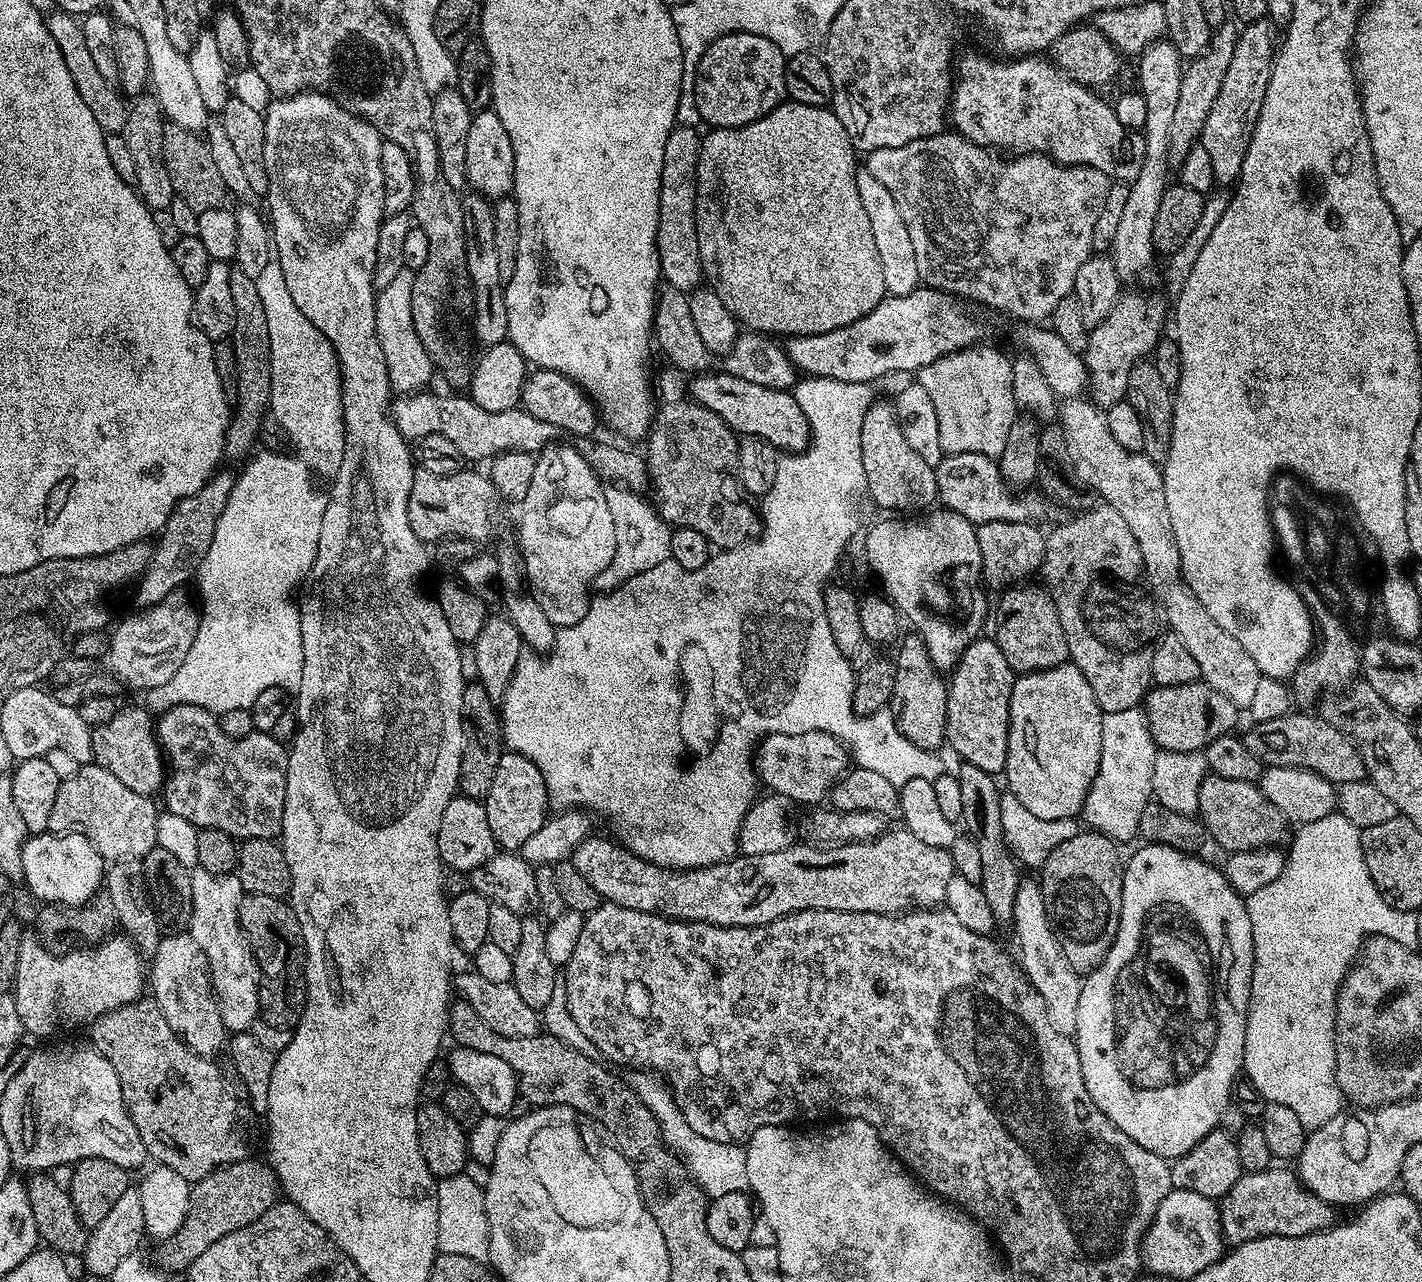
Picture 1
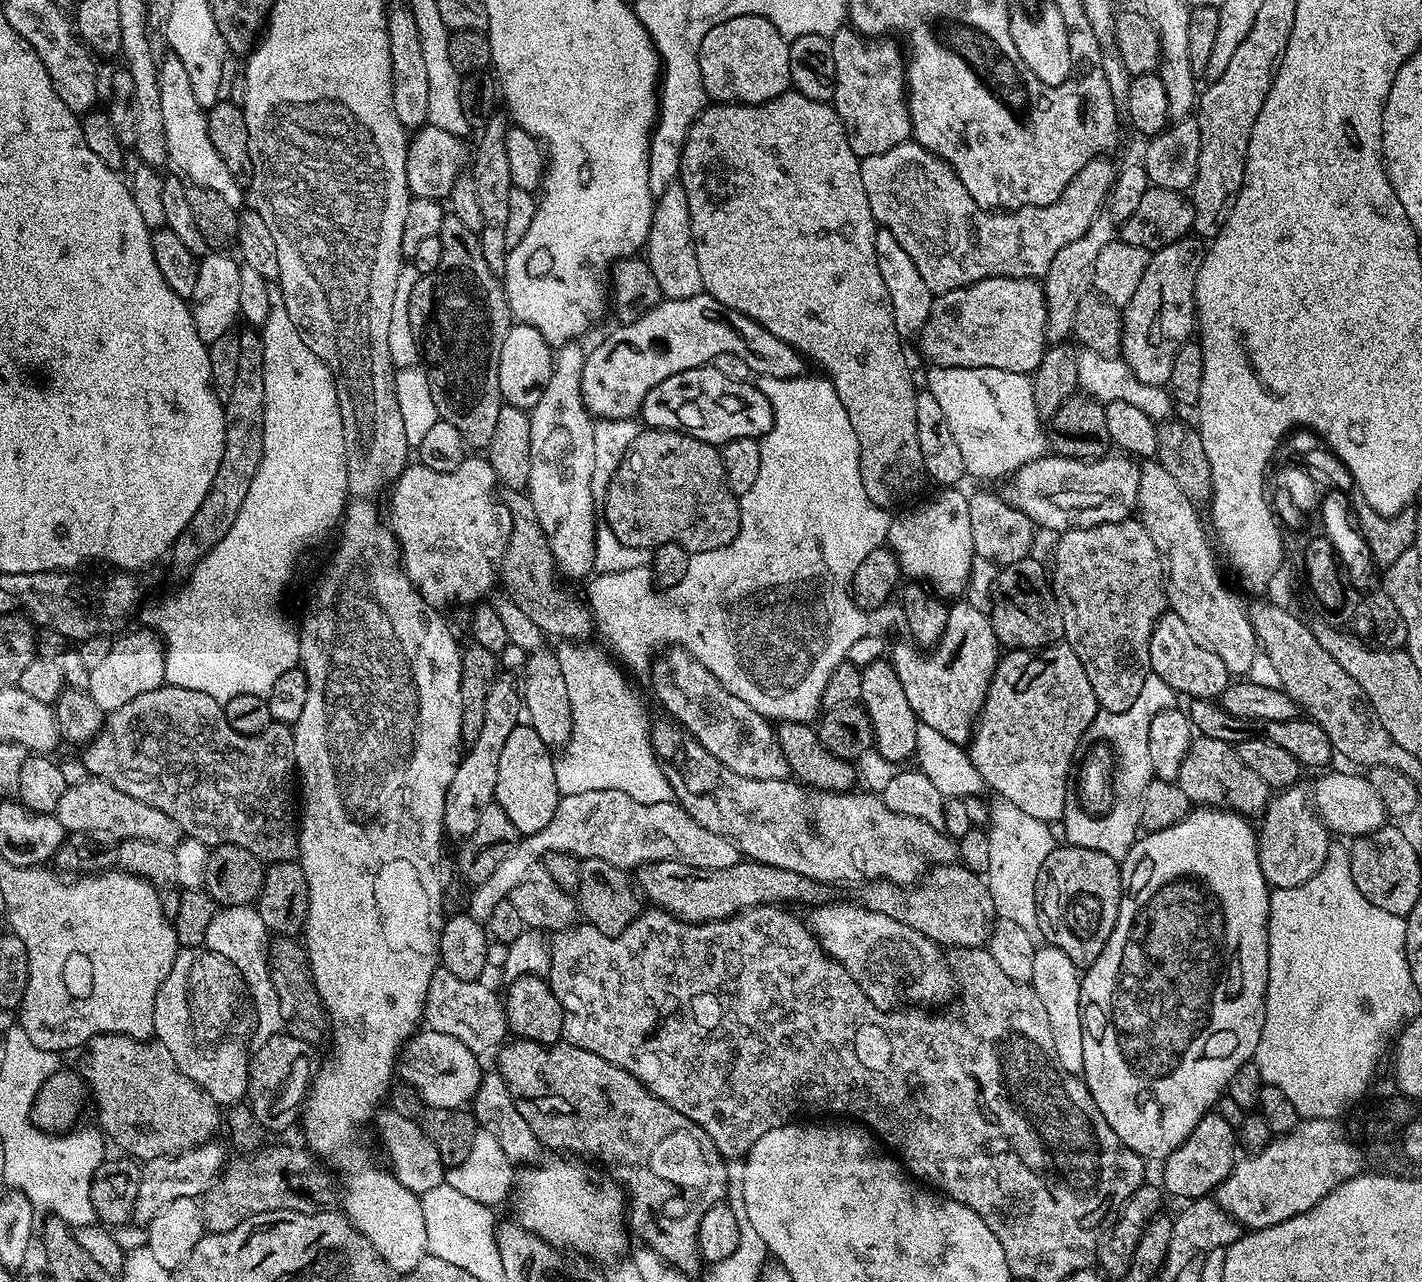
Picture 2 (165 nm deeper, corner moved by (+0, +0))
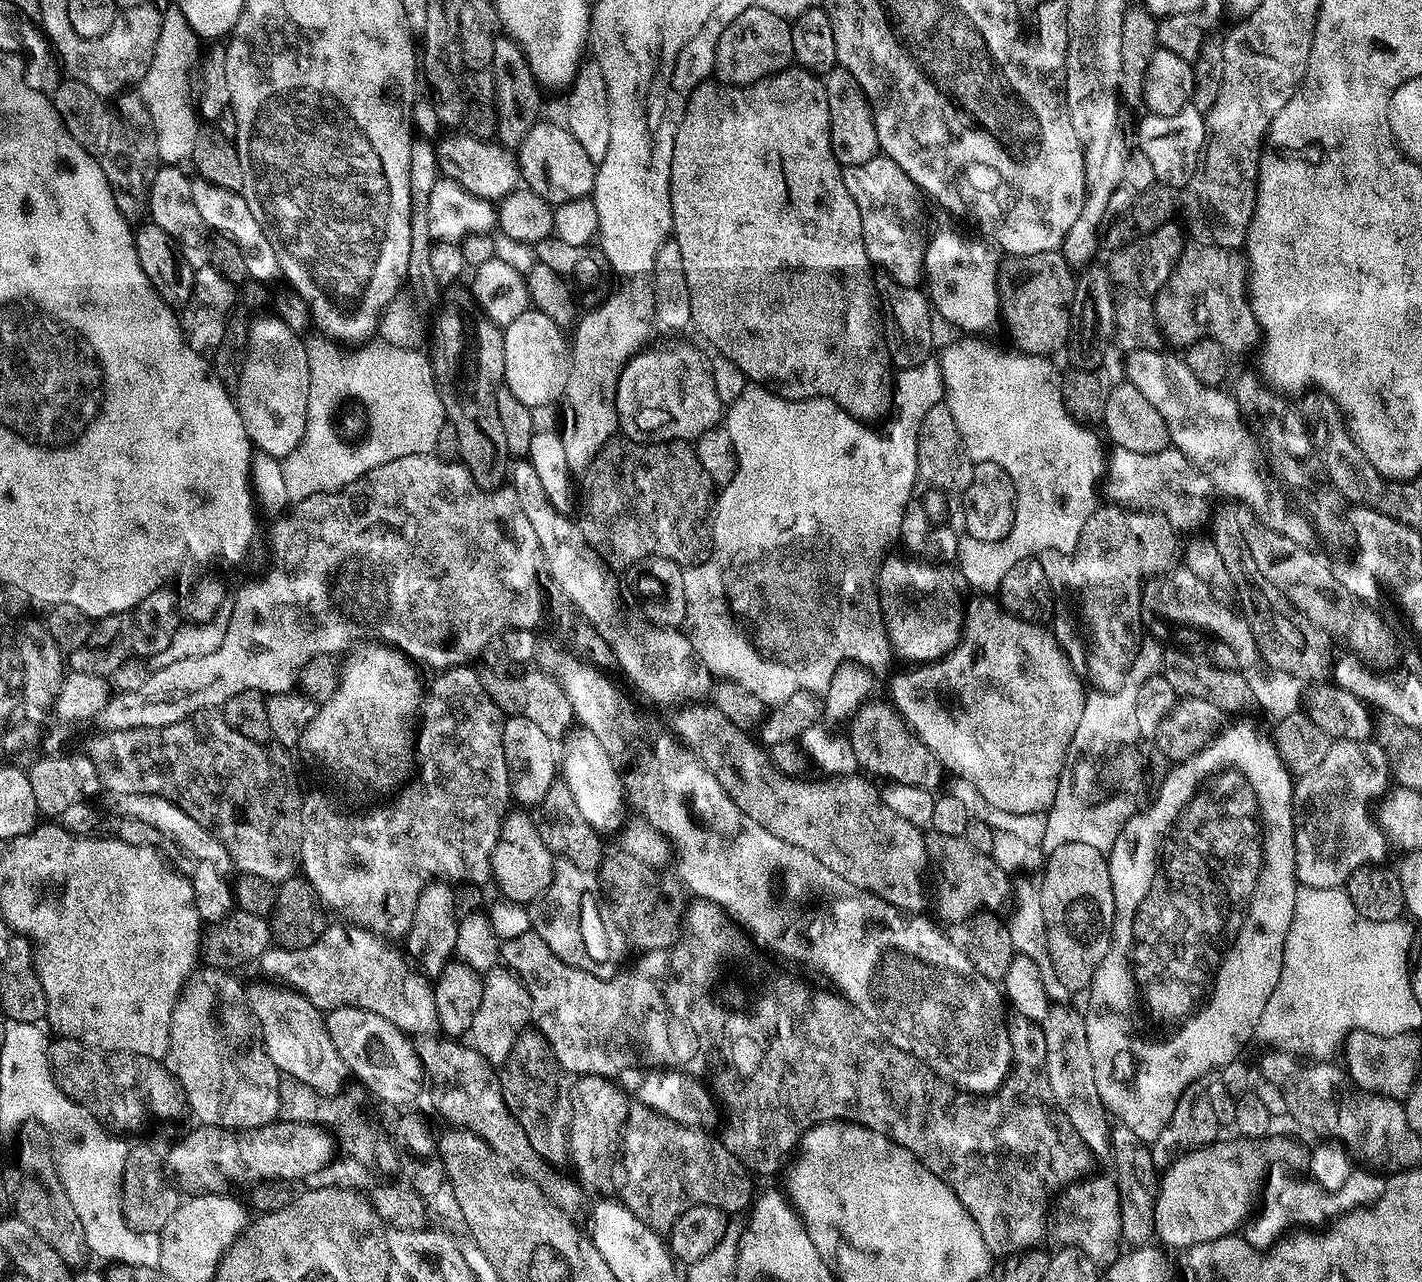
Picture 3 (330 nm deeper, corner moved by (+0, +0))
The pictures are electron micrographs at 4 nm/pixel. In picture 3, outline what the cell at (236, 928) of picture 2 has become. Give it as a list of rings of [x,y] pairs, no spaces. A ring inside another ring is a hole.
[[[249,983],[246,988],[248,1005],[260,1024],[264,1052],[284,1076],[298,1078],[298,1082],[306,1082],[306,1086],[314,1086],[314,1090],[327,1096],[339,1097],[349,1070],[338,1050],[334,1050],[334,1042],[330,1042],[325,1013],[314,1007],[295,988],[276,984]]]

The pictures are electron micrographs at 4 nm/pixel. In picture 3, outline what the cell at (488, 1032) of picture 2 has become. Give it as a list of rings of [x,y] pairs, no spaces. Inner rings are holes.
[[[329,923],[324,933],[310,946],[281,951],[279,979],[302,993],[314,1007],[325,1014],[335,1008],[361,1008],[363,1012],[373,1012],[386,1018],[386,1022],[394,1022],[394,1026],[413,1037],[423,1038],[435,1033],[438,1019],[433,981],[423,971],[408,972],[409,961],[403,955],[400,957],[392,946],[376,943],[373,934],[365,927],[353,927],[348,930],[340,924]]]

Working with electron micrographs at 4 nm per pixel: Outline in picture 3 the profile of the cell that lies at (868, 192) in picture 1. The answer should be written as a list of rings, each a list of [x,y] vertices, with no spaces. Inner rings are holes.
[[[886,271],[875,273],[876,295],[883,312],[884,338],[888,342],[888,357],[897,369],[917,368],[933,355],[932,320],[934,309],[919,287],[902,286]]]

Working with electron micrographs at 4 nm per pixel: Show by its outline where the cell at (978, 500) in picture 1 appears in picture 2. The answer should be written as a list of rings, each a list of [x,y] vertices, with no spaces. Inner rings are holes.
[[[1059,454],[1039,456],[1014,473],[1013,484],[1003,489],[1002,495],[1031,518],[1033,525],[1049,528],[1053,534],[1068,532],[1071,528],[1121,524],[1138,508],[1140,464],[1128,454],[1115,455],[1101,460]]]

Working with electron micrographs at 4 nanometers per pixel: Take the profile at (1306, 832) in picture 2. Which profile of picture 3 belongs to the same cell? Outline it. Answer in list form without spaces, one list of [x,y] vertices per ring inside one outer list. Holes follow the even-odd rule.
[[[1334,740],[1331,741],[1326,750],[1326,754],[1322,758],[1322,763],[1315,770],[1310,770],[1310,774],[1299,777],[1295,781],[1292,790],[1292,825],[1294,826],[1294,850],[1296,851],[1296,879],[1303,887],[1306,888],[1338,888],[1347,885],[1350,874],[1354,874],[1354,870],[1363,868],[1369,862],[1380,862],[1385,858],[1384,848],[1386,849],[1386,841],[1383,832],[1380,831],[1379,824],[1376,823],[1373,815],[1368,812],[1368,802],[1375,801],[1384,795],[1390,784],[1390,773],[1388,771],[1388,754],[1383,747],[1380,748],[1376,742],[1361,743],[1358,740]]]

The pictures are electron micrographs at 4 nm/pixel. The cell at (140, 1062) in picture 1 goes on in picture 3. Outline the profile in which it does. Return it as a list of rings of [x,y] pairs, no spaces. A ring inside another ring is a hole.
[[[56,1038],[48,1049],[48,1061],[62,1094],[85,1108],[113,1133],[136,1132],[147,1122],[148,1116],[156,1120],[176,1120],[186,1112],[184,1089],[159,1060],[129,1052],[97,1052],[76,1040]]]

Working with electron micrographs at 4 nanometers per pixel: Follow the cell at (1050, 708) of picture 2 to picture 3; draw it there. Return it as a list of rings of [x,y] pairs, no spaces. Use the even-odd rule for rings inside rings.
[[[969,599],[964,610],[964,634],[960,637],[960,643],[957,644],[955,651],[942,661],[917,669],[916,674],[894,677],[892,680],[892,697],[890,697],[891,703],[896,711],[903,716],[908,727],[916,733],[916,737],[940,759],[943,768],[953,777],[973,785],[991,805],[998,806],[999,809],[1006,810],[1007,813],[1011,814],[1047,813],[1054,802],[1054,794],[1058,794],[1058,782],[1066,762],[1066,750],[1072,744],[1074,730],[1078,730],[1078,721],[1082,718],[1082,710],[1086,707],[1085,681],[1082,676],[1082,681],[1080,681],[1080,676],[1076,673],[1079,671],[1068,661],[1068,655],[1060,649],[1060,643],[1047,627],[1016,619],[1016,617],[1004,611],[995,599],[972,599],[976,600],[971,601]]]

